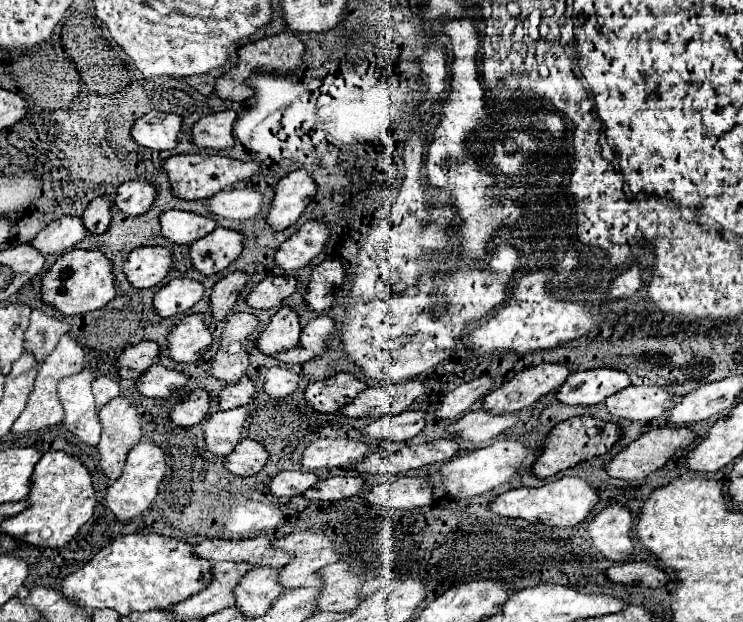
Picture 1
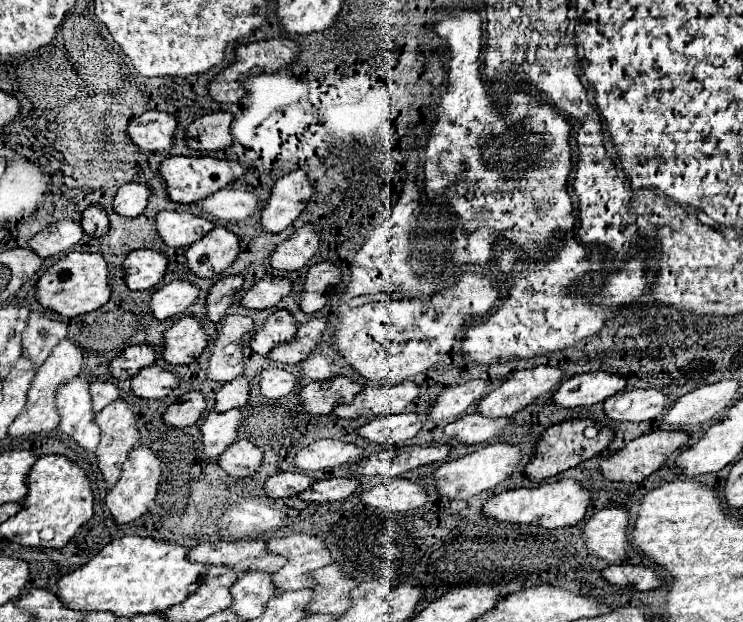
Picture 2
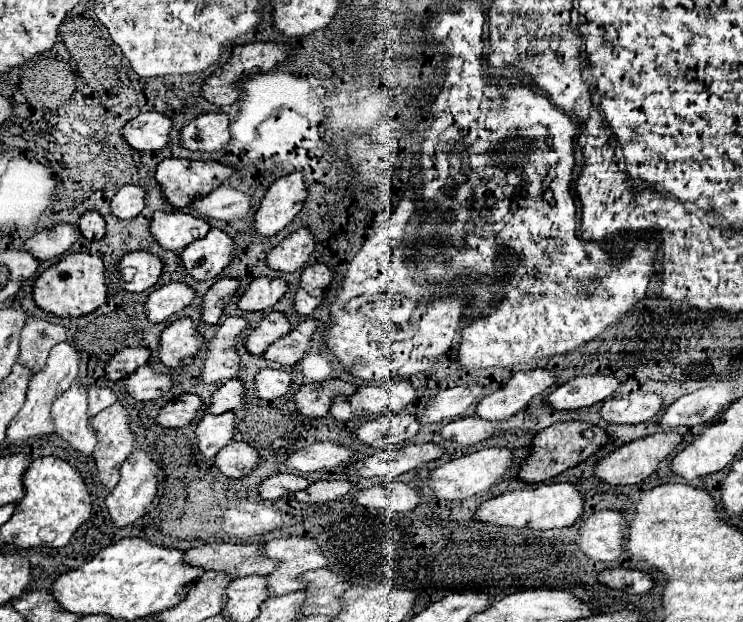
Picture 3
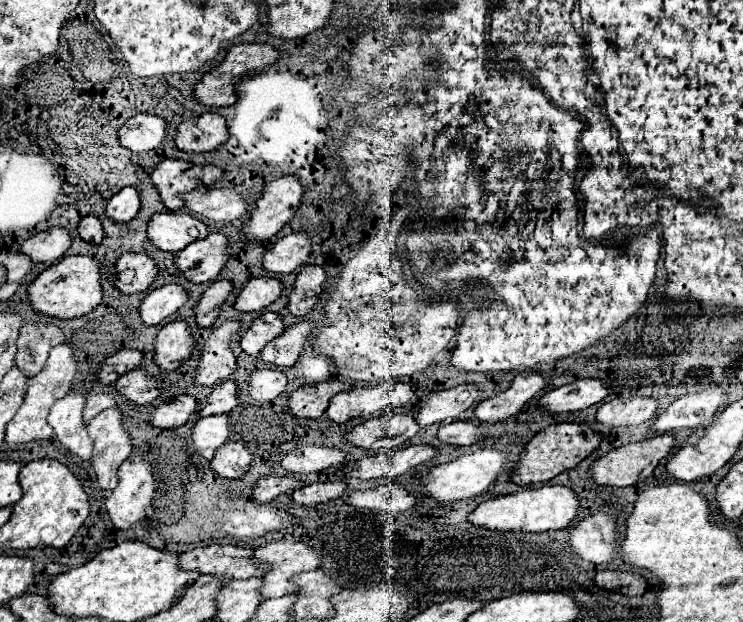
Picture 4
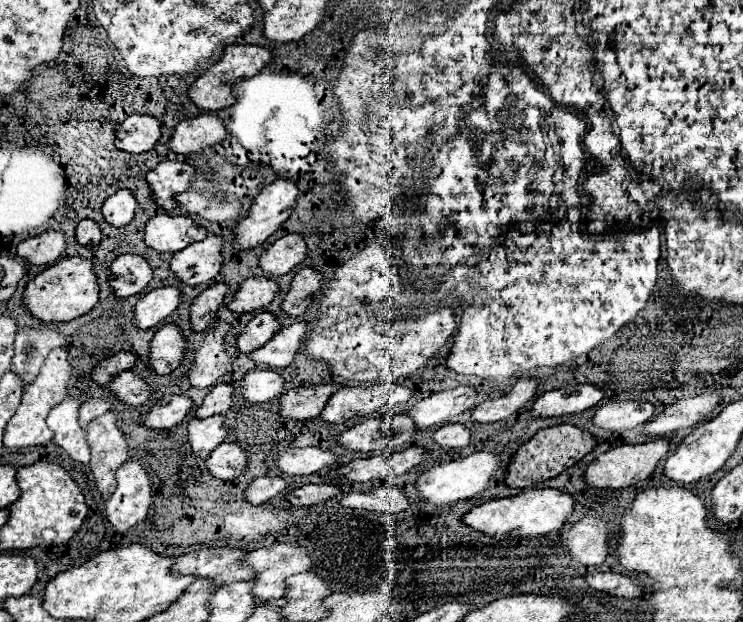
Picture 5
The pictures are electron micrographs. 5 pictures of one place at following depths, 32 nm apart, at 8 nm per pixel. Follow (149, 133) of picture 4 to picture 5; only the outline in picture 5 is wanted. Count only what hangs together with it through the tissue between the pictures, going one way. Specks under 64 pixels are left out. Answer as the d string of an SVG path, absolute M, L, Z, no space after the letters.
M132 114L116 128L116 148L130 152L130 154L142 154L154 148L154 144L160 138L160 120L146 114Z

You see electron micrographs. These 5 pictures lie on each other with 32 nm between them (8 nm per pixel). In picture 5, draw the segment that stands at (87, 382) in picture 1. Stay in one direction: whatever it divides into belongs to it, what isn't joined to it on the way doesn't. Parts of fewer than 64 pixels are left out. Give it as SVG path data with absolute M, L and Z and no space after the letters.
M66 398L48 414L48 426L54 432L54 444L60 446L78 464L88 464L90 452L86 444L86 432L78 424L80 400Z

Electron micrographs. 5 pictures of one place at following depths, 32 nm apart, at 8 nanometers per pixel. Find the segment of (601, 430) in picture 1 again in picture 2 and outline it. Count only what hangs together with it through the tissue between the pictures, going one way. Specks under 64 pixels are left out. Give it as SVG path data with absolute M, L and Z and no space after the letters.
M566 420L566 422L554 424L552 428L542 432L542 436L534 448L534 456L526 464L522 474L532 482L542 482L546 478L552 478L552 476L600 454L602 450L606 450L606 446L612 442L612 438L614 438L614 432L608 426L602 426L600 422L594 422L594 420Z

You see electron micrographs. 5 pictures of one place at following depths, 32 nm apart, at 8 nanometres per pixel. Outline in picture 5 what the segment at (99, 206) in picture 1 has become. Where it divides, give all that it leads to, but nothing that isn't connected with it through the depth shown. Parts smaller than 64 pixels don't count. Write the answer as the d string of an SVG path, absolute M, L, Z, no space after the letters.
M82 220L76 226L76 242L80 246L88 246L94 248L100 244L100 228L94 220Z

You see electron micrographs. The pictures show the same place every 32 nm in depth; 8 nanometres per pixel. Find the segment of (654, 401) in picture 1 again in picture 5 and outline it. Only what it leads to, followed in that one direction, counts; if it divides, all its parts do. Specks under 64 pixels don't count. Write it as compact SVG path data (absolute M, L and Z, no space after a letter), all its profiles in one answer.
M610 398L604 406L600 406L592 422L594 426L610 432L624 432L636 426L642 426L652 418L654 406L650 402L632 402L632 400L614 400Z

